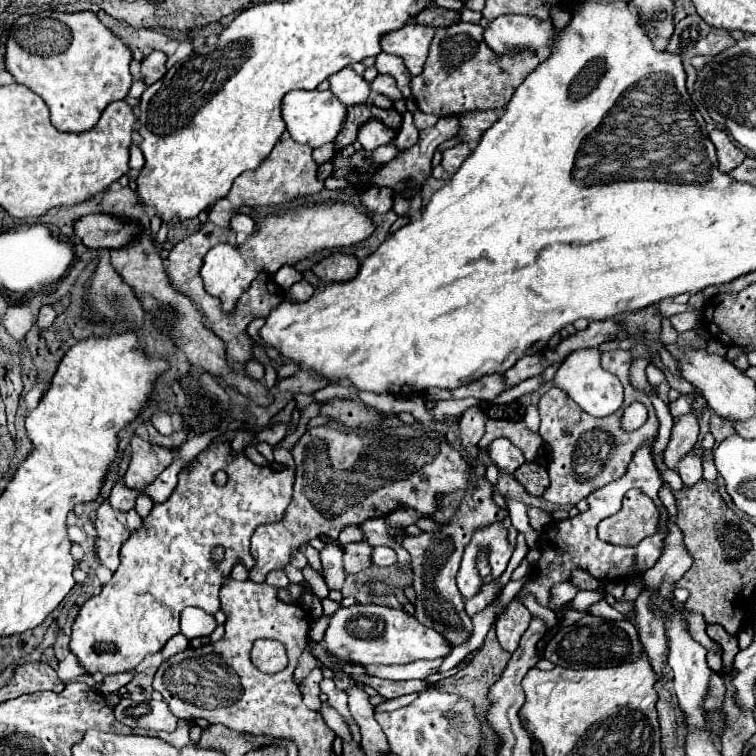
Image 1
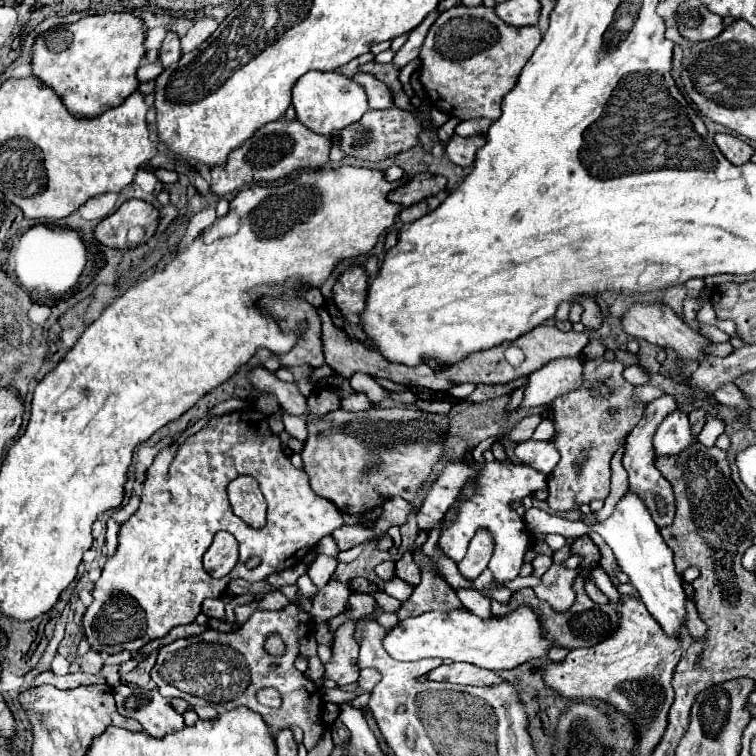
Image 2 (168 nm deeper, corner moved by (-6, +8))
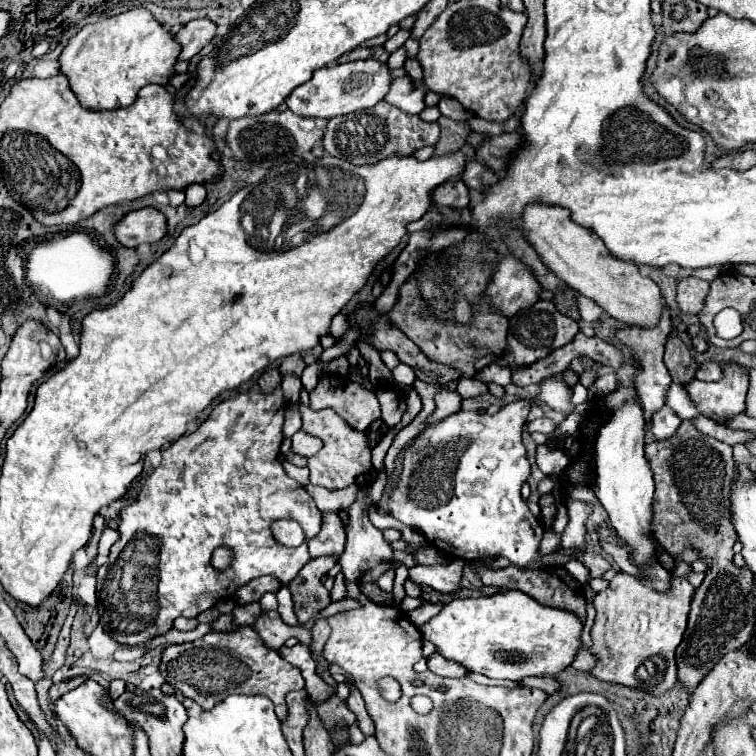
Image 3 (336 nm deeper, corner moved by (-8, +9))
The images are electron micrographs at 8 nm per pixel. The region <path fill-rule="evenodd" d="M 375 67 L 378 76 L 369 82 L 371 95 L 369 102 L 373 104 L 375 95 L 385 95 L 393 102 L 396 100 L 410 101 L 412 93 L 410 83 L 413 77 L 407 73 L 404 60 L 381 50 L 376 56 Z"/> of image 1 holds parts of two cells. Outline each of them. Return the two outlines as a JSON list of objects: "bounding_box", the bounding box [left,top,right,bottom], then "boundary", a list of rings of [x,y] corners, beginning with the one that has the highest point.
[{"bounding_box":[375,50,413,101],"boundary":[[[381,50],[376,56],[375,67],[378,74],[388,74],[394,77],[398,89],[400,89],[404,99],[410,101],[412,99],[412,93],[410,90],[410,83],[413,77],[407,73],[406,66],[404,66],[404,60],[397,55],[392,55]]]},{"bounding_box":[369,74,404,104],"boundary":[[[378,74],[378,76],[369,82],[371,87],[371,95],[369,95],[369,102],[373,104],[375,95],[385,95],[390,98],[393,102],[396,100],[404,100],[404,97],[398,89],[396,81],[392,75],[388,74]]]}]

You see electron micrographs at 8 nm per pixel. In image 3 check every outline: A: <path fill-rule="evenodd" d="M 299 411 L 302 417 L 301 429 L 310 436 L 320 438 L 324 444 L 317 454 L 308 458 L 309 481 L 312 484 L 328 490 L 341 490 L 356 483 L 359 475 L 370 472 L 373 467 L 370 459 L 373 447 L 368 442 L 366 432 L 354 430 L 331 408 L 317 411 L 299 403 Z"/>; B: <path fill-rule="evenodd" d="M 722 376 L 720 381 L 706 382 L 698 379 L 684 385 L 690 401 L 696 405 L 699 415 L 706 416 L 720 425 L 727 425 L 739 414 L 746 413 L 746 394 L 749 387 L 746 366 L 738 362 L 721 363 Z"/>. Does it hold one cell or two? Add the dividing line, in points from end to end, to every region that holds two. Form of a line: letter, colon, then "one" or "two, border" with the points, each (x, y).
A: one
B: one

